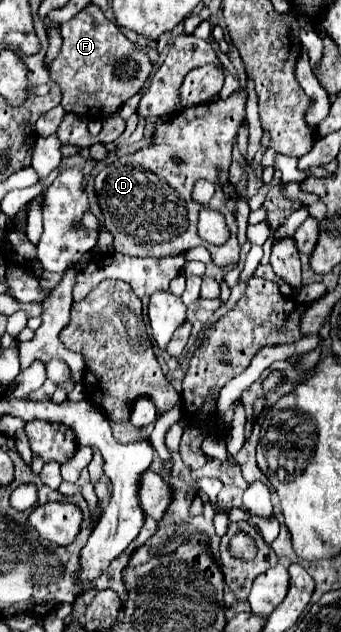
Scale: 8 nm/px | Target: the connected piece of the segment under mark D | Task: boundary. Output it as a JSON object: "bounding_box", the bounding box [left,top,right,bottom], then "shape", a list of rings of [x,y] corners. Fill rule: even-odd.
{"bounding_box":[94,88,248,266],"shape":[[[238,88],[232,96],[226,100],[218,102],[206,102],[198,106],[190,106],[184,110],[178,110],[172,114],[172,118],[164,120],[162,116],[156,120],[154,130],[152,130],[152,140],[150,144],[142,146],[134,154],[120,156],[112,164],[108,164],[96,178],[94,178],[94,192],[100,208],[100,222],[102,226],[114,236],[114,250],[130,256],[152,256],[152,258],[162,258],[162,256],[174,256],[180,252],[186,252],[194,246],[204,246],[212,254],[212,262],[216,266],[232,266],[238,262],[240,254],[240,244],[236,238],[236,220],[224,206],[224,194],[222,194],[222,184],[218,180],[220,172],[228,172],[232,164],[232,146],[238,136],[238,132],[246,126],[246,100],[248,94],[246,90]],[[198,178],[210,180],[216,184],[216,194],[208,208],[220,212],[226,218],[226,226],[230,230],[230,238],[222,246],[214,246],[198,236],[198,212],[204,208],[202,204],[196,204],[192,200],[192,188]]]}

